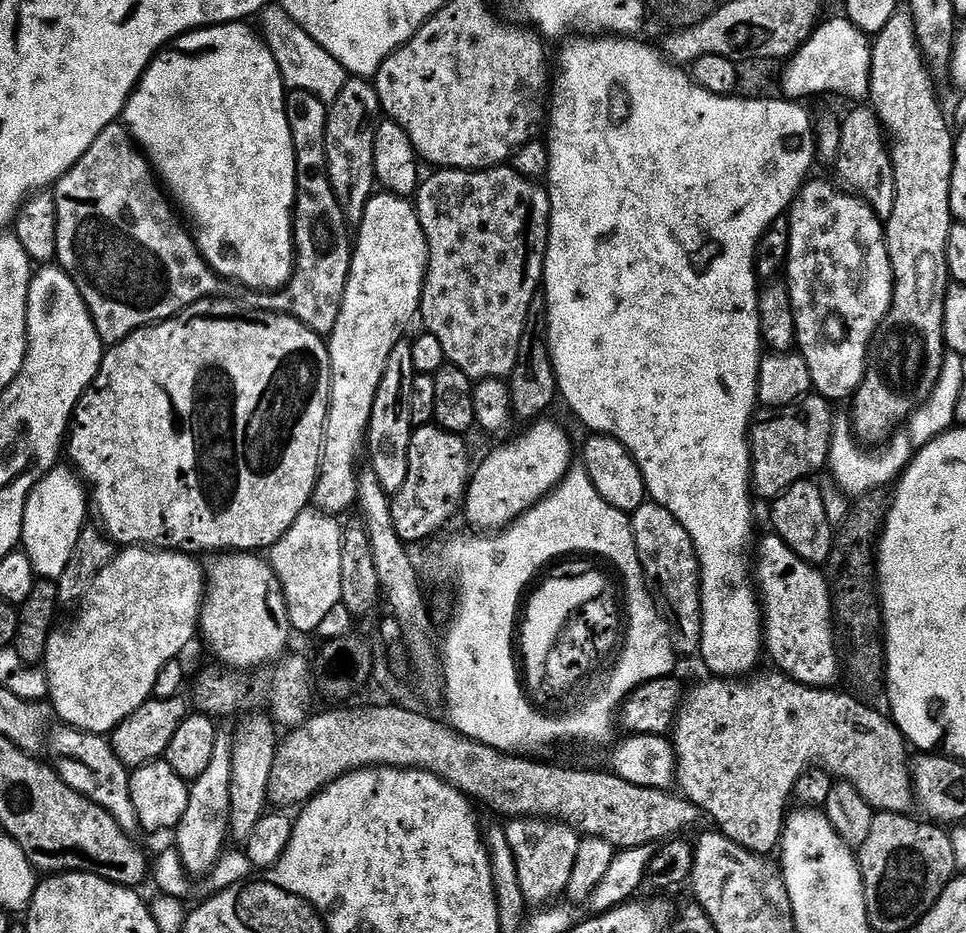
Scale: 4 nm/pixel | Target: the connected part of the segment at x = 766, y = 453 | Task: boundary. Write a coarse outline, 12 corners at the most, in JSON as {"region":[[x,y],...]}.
{"region":[[819,394],[755,413],[750,488],[771,502],[828,461]]}

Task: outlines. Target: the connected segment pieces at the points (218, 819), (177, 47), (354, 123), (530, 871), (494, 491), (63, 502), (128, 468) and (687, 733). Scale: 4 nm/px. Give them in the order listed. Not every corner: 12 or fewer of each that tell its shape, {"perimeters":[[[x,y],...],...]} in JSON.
{"perimeters":[[[232,740],[191,785],[174,849],[192,878],[217,867],[229,835]],[[244,22],[152,57],[122,123],[209,268],[294,267],[286,85]],[[345,79],[326,122],[328,177],[362,222],[377,183],[375,83]],[[516,818],[508,845],[525,901],[563,893],[578,854],[575,828]],[[549,418],[475,465],[463,515],[499,530],[570,471]],[[71,467],[51,468],[24,503],[20,544],[55,582],[90,512]],[[199,300],[72,411],[107,539],[271,549],[309,507],[325,337]],[[775,671],[687,689],[674,780],[737,846],[777,851],[811,767],[914,804],[883,711]]]}

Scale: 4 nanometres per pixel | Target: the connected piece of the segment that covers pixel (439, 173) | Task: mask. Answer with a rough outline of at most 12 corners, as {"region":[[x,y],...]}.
{"region":[[510,166],[433,171],[419,319],[474,382],[511,377],[548,201]]}

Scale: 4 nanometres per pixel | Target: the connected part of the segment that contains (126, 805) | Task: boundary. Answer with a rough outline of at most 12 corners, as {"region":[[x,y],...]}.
{"region":[[60,726],[51,767],[137,831],[129,769],[103,735]]}

